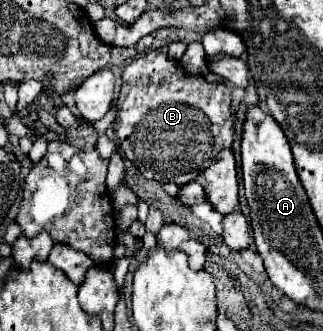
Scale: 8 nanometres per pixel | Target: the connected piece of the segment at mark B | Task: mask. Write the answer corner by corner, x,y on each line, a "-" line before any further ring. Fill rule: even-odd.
166,46
146,52
144,56
126,64
122,72
122,88
118,96
118,114
112,122
112,130
120,140
124,156
142,172
144,178
158,182
174,182
184,186
198,178
202,170
214,162
220,150
232,146
234,126
230,108
230,90
220,82
206,82
204,76
188,74
180,62
170,60

